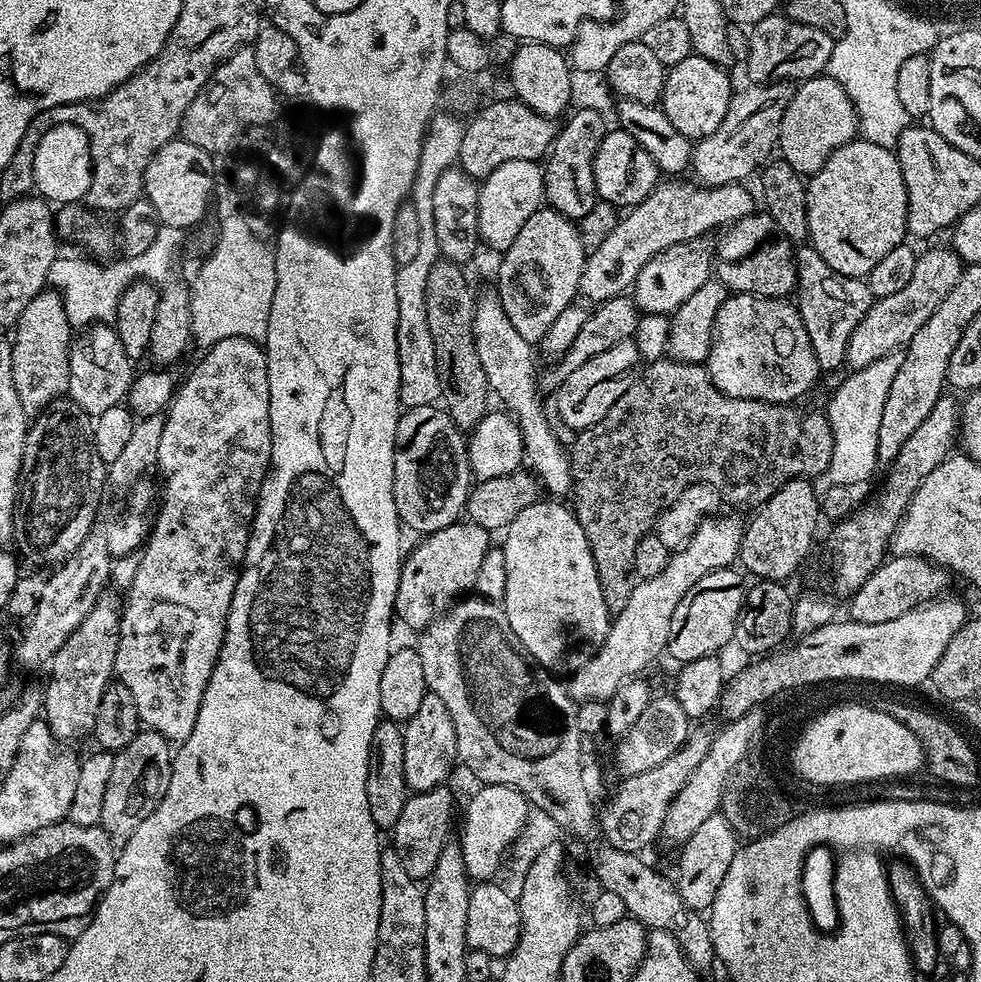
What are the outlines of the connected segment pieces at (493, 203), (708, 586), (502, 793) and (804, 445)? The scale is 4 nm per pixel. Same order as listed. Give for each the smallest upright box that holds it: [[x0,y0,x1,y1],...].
[[478,160,544,246],[666,566,746,664],[458,784,530,882],[570,358,834,614]]

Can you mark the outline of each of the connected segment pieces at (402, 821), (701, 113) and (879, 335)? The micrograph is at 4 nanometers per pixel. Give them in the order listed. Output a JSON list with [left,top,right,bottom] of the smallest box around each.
[[390,786,456,882],[659,54,734,142],[844,246,965,370]]

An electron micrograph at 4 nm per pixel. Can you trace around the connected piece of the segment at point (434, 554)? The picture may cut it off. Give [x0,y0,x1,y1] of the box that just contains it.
[395,522,493,629]

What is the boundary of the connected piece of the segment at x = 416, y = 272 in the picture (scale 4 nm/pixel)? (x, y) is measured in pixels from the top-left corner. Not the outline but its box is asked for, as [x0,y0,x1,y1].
[396,223,442,409]

